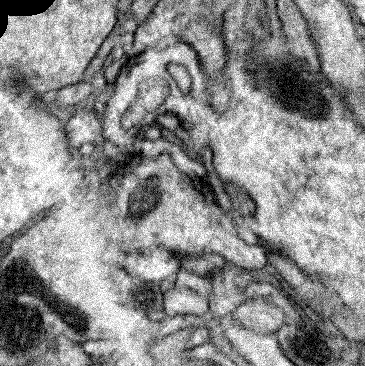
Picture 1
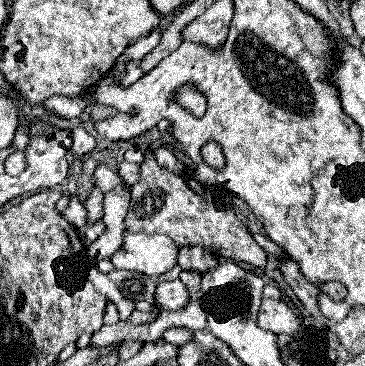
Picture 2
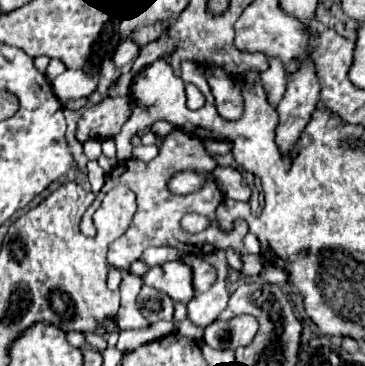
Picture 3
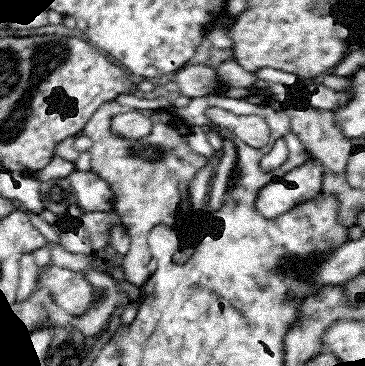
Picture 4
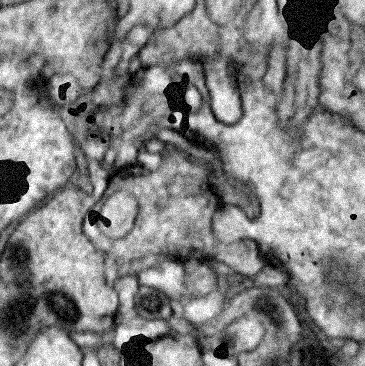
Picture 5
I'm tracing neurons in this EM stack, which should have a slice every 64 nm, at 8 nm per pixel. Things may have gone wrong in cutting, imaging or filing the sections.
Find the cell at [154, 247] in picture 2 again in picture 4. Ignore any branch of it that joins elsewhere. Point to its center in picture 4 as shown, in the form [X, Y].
[94, 196]

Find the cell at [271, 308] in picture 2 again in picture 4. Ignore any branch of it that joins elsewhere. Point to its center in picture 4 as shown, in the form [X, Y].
[74, 295]

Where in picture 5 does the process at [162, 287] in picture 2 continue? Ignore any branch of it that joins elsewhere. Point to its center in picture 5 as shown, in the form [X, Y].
[197, 311]

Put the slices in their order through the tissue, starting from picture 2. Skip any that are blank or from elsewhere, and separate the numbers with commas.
2, 1, 4, 5, 3

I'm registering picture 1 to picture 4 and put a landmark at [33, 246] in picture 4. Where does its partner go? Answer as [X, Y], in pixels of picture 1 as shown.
[189, 341]

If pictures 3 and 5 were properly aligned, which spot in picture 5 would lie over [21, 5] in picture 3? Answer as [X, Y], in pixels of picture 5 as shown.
[19, 1]

